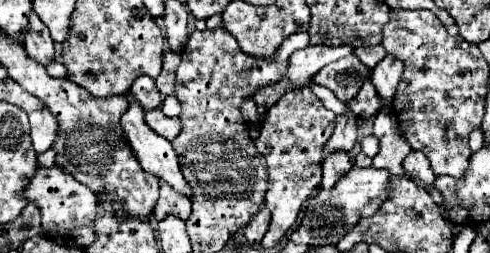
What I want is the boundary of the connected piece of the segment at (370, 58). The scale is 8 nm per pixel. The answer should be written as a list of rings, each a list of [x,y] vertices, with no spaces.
[[[375,45],[375,47],[357,47],[355,49],[355,55],[359,57],[359,61],[363,63],[363,65],[367,65],[369,69],[373,69],[387,53],[385,53],[385,47],[383,45]]]

